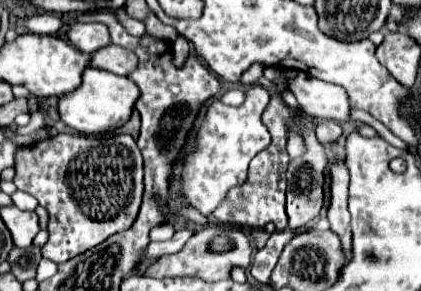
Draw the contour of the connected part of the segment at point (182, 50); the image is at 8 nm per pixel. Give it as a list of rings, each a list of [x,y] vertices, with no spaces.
[[[178,35],[176,40],[171,44],[174,56],[173,62],[177,67],[181,67],[184,64],[191,48],[190,45],[189,41],[181,35]]]

